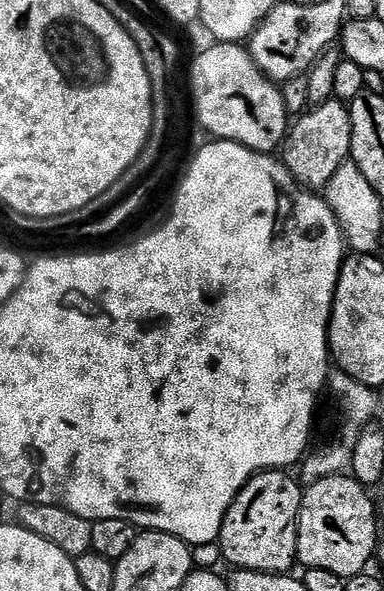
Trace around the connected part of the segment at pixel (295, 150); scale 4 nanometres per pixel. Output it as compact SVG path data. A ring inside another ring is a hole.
M337 97L329 98L323 103L316 104L315 102L305 113L299 114L295 118L298 119L295 123L293 120L284 140L286 167L299 183L312 189L325 188L332 173L336 173L336 169L350 159L350 142L352 141L350 108Z

